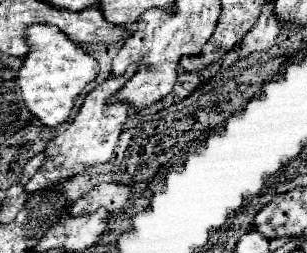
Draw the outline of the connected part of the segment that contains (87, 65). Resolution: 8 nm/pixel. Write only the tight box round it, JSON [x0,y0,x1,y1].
[19,24,99,128]

